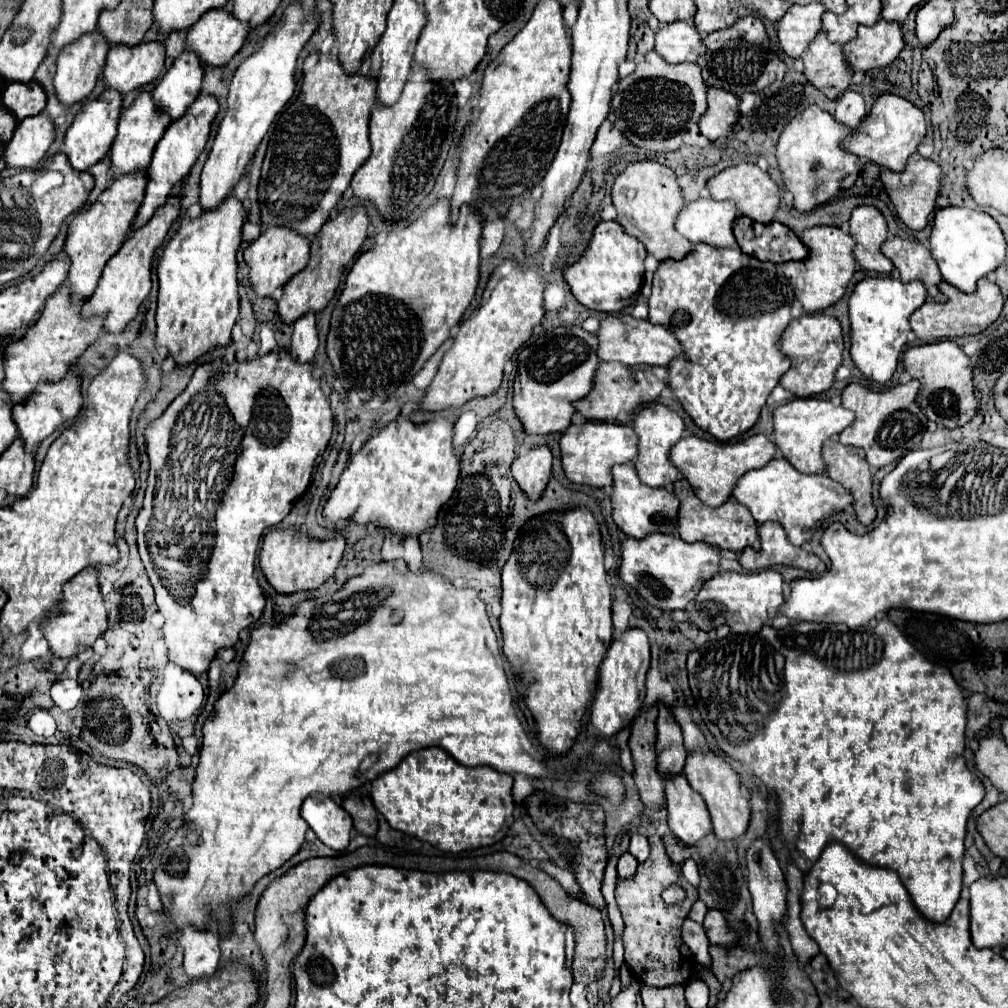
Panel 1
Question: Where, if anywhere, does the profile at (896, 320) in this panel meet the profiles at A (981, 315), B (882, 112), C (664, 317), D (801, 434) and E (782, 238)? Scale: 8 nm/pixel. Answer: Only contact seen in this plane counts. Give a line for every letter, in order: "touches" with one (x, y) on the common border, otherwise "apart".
A: touches (913, 312)
B: apart
C: apart
D: apart
E: apart

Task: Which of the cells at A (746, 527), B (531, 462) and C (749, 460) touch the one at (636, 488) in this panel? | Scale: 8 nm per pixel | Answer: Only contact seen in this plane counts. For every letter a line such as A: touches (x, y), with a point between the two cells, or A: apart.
A: touches (677, 510)
B: apart
C: apart

